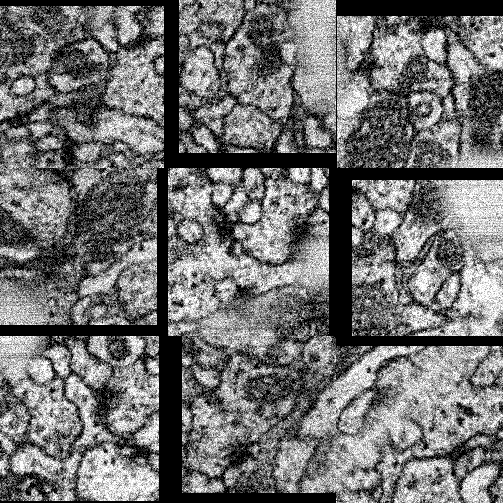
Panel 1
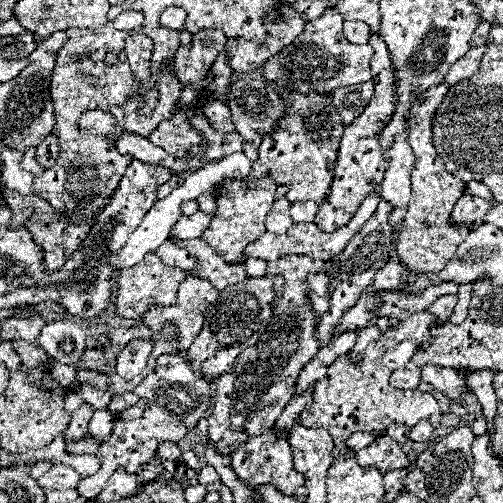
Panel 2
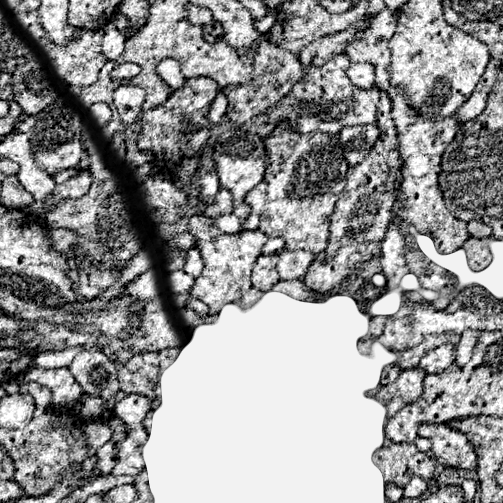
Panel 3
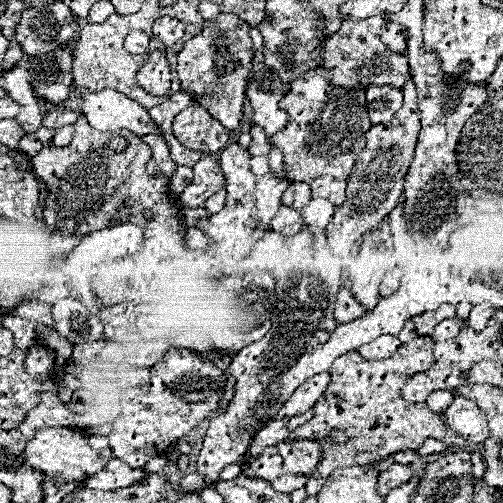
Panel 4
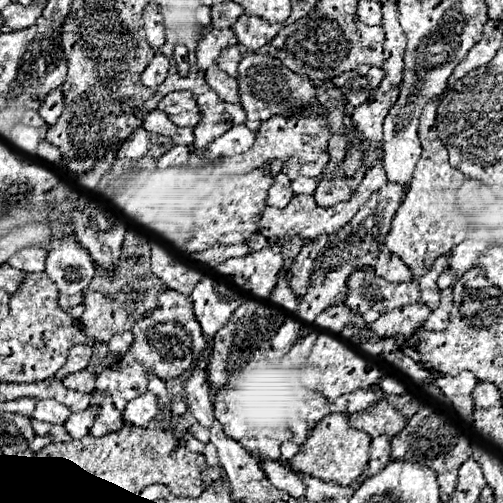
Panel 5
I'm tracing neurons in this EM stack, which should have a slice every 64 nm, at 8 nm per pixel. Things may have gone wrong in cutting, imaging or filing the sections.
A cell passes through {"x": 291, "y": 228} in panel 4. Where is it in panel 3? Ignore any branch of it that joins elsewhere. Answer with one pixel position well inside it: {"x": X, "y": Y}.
{"x": 264, "y": 277}

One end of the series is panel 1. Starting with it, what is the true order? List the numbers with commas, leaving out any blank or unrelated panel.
1, 4, 3, 2, 5

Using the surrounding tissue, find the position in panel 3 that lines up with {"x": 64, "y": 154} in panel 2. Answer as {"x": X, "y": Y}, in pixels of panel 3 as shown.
{"x": 99, "y": 180}

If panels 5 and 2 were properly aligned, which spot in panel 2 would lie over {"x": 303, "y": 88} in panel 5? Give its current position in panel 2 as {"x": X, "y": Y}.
{"x": 293, "y": 110}

